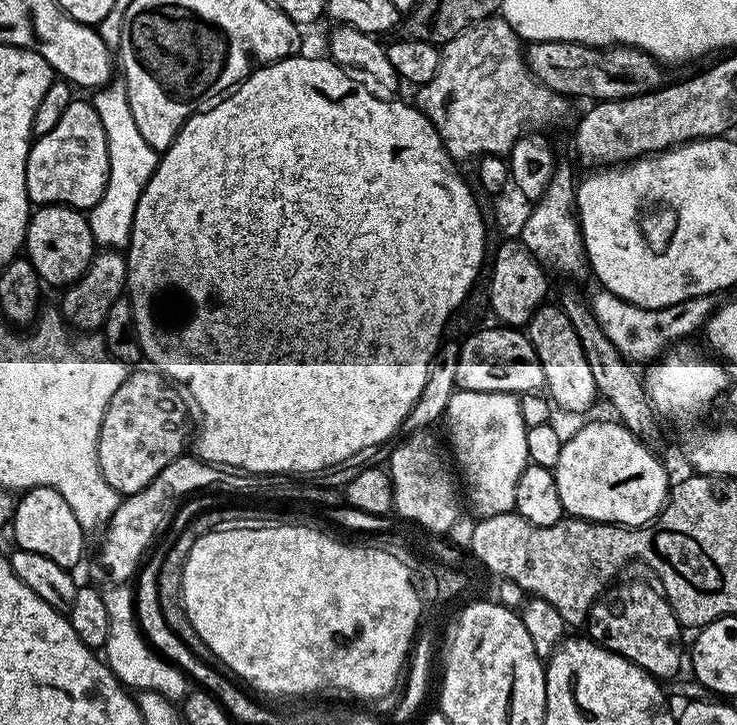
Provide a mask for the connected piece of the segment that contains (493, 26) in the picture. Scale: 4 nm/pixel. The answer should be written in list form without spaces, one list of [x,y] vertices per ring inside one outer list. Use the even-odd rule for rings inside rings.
[[[502,18],[474,24],[443,45],[438,74],[434,74],[430,82],[419,85],[415,92],[415,107],[432,123],[444,151],[457,162],[475,161],[481,156],[504,156],[525,132],[560,128],[568,119],[573,119],[569,97],[550,91],[537,80],[528,69],[526,48],[520,36]]]

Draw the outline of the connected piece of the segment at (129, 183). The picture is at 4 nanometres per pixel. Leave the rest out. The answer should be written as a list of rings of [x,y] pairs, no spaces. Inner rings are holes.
[[[109,83],[93,96],[96,97],[91,97],[90,103],[98,110],[98,118],[102,118],[102,130],[106,130],[108,181],[102,198],[87,213],[88,225],[101,249],[120,250],[132,239],[134,210],[138,210],[138,198],[154,174],[158,154],[150,142],[142,138],[138,125],[134,123],[134,114],[130,114],[128,90],[123,83]]]

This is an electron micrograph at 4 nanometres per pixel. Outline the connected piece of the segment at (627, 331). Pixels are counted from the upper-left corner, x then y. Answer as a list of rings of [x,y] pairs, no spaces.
[[[603,290],[597,292],[597,296],[591,297],[590,300],[592,312],[598,318],[606,338],[610,338],[610,342],[614,342],[621,355],[631,362],[655,361],[665,349],[672,346],[667,344],[672,344],[675,340],[698,331],[699,328],[701,331],[707,325],[709,316],[718,307],[717,301],[712,296],[695,296],[665,308],[639,308],[637,304],[626,302],[609,292]]]

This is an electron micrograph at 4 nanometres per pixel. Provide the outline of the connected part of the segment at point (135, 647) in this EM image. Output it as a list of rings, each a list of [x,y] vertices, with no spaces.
[[[114,584],[103,591],[103,602],[110,615],[109,637],[102,649],[105,663],[120,680],[121,684],[135,691],[156,691],[173,702],[181,701],[188,693],[185,673],[174,664],[160,657],[145,640],[136,623],[135,599],[131,587]]]

